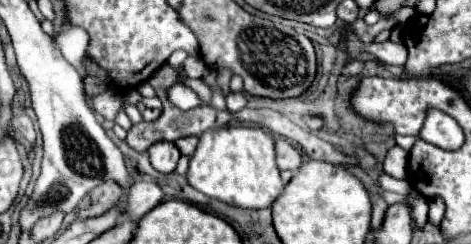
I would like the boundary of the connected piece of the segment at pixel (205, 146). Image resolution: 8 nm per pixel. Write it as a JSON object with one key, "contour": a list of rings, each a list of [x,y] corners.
{"contour":[[[228,126],[204,132],[196,152],[190,156],[186,178],[198,192],[240,208],[268,208],[284,188],[274,162],[272,136],[262,128],[250,126]]]}

